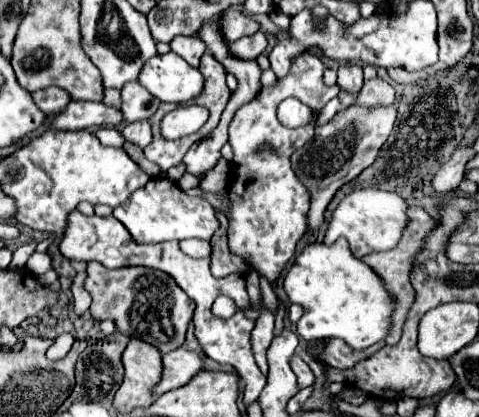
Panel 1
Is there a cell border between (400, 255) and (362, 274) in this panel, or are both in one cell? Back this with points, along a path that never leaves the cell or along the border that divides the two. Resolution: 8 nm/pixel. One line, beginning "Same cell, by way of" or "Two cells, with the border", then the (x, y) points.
Two cells, with the border (361, 259), (380, 275), (386, 284), (387, 290), (394, 296), (396, 302), (392, 328), (385, 340)

